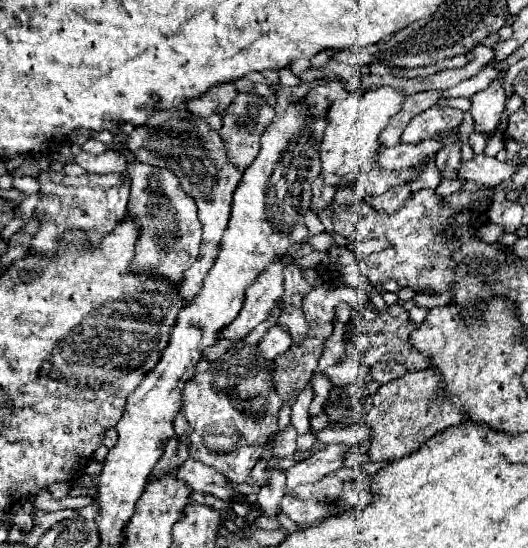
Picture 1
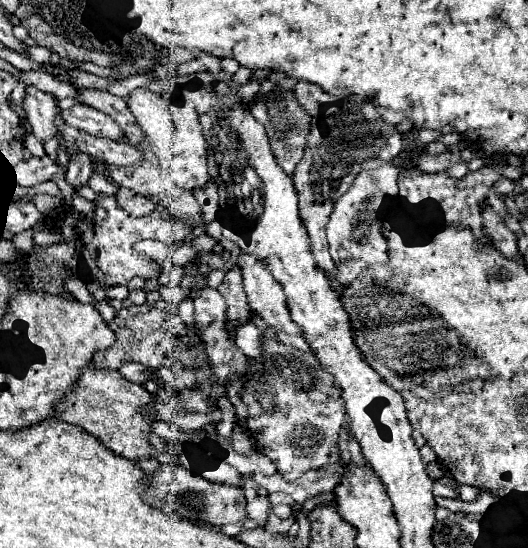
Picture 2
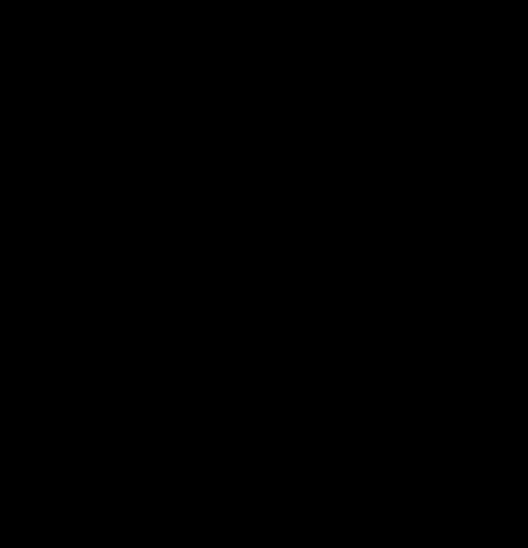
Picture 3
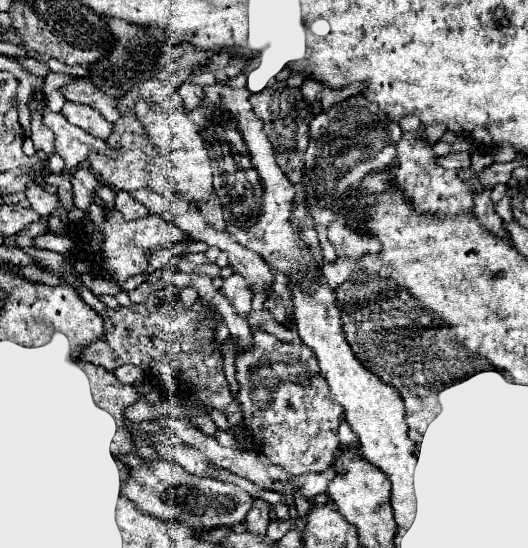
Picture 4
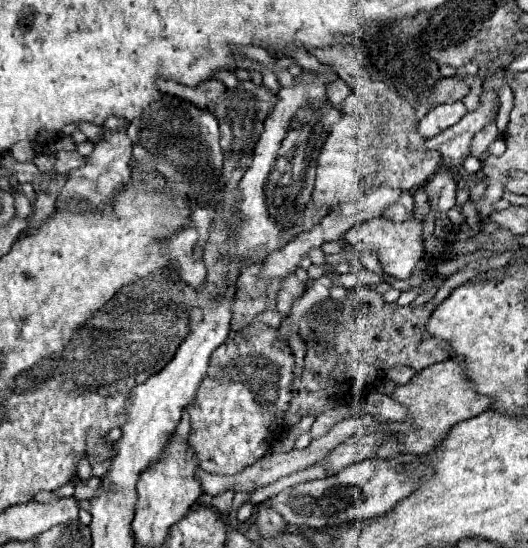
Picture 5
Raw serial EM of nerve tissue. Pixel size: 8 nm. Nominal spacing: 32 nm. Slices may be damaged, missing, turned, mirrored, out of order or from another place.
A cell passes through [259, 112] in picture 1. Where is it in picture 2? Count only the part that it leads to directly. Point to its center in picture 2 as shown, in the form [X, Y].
[287, 126]

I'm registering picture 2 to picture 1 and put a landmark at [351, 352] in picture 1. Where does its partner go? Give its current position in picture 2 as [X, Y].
[176, 352]

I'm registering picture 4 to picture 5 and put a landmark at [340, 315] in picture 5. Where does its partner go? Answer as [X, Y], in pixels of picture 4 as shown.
[187, 315]

